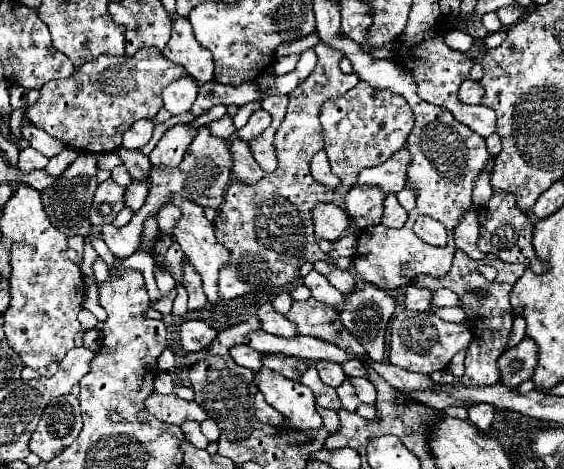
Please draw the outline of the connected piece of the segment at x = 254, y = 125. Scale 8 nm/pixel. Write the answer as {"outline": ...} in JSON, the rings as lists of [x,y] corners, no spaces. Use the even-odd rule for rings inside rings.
{"outline":[[[258,109],[250,115],[248,123],[238,131],[238,137],[242,141],[250,141],[250,137],[256,137],[258,133],[262,133],[262,129],[266,129],[270,125],[270,113],[266,113],[264,109]]]}

